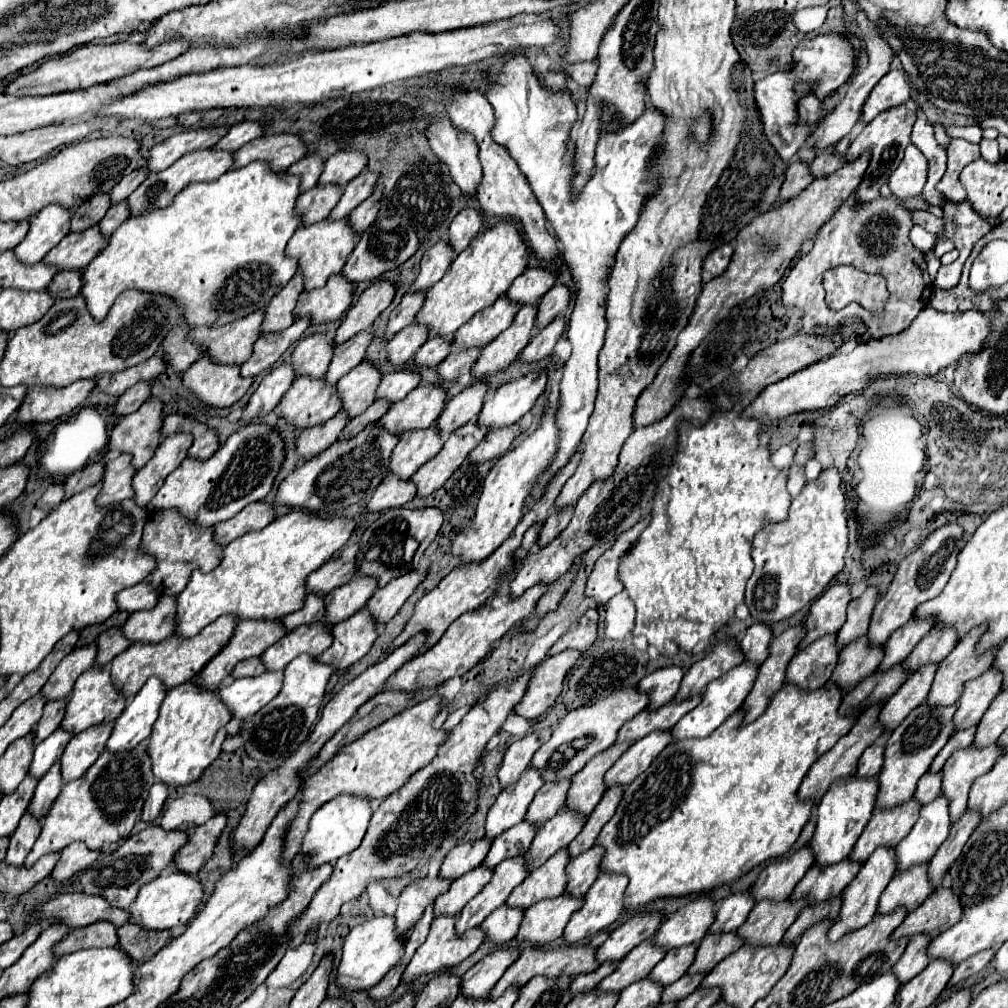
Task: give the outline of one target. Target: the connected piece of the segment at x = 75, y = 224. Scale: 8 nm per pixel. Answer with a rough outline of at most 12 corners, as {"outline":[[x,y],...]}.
{"outline":[[95,194],[71,216],[71,232],[83,232],[105,216],[109,194]]}

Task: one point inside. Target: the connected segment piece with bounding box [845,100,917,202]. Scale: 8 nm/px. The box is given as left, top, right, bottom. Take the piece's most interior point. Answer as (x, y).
(886, 137)

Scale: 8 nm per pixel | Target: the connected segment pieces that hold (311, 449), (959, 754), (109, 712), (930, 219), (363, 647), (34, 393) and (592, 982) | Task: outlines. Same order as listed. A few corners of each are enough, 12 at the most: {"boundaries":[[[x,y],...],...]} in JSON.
{"boundaries":[[[337,412],[319,428],[303,430],[295,450],[309,460],[337,442],[349,422]],[[997,744],[951,754],[941,794],[955,824],[975,778],[1001,756]],[[107,668],[83,672],[59,728],[79,734],[125,708]],[[911,210],[915,224],[933,234],[943,228],[941,218],[925,210]],[[363,608],[331,628],[317,656],[347,670],[369,652],[377,628]],[[95,380],[33,388],[17,422],[53,422],[77,408]],[[601,964],[571,982],[571,994],[591,992],[617,964]]]}

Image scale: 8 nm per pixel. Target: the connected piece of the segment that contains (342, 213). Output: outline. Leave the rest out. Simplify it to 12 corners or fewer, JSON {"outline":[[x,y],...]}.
{"outline":[[375,172],[353,178],[331,210],[329,220],[347,218],[367,200],[375,186]]}

